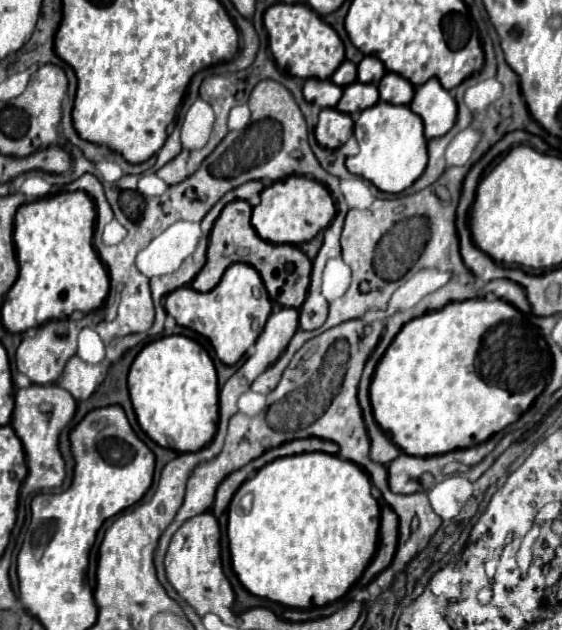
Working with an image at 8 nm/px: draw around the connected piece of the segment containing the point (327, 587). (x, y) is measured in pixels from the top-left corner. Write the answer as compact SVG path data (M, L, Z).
M301 453L279 457L261 467L235 493L229 505L229 549L233 569L243 587L287 607L323 607L347 593L347 589L363 575L379 539L379 503L371 495L369 475L339 455Z

